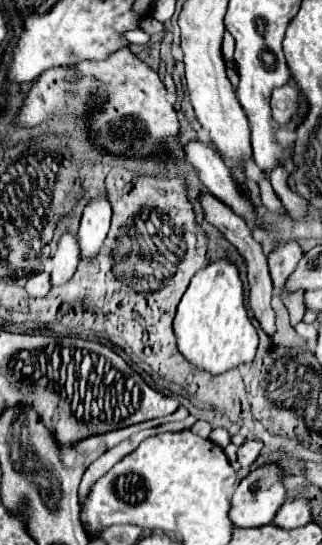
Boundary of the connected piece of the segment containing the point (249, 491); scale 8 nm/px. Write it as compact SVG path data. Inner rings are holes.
M267 465L239 483L229 509L233 527L263 527L271 523L277 509L287 501L281 477L283 473L277 467Z

